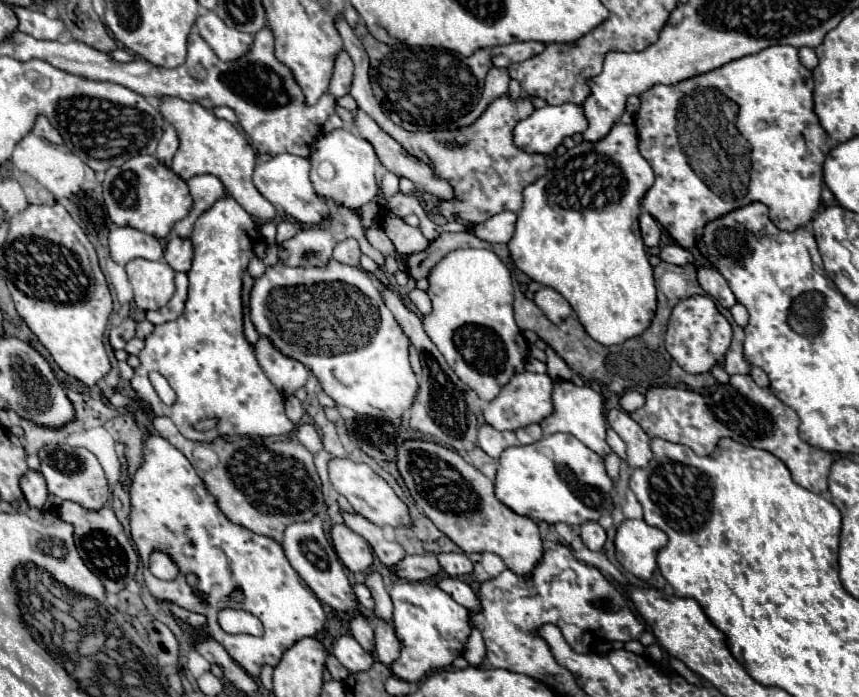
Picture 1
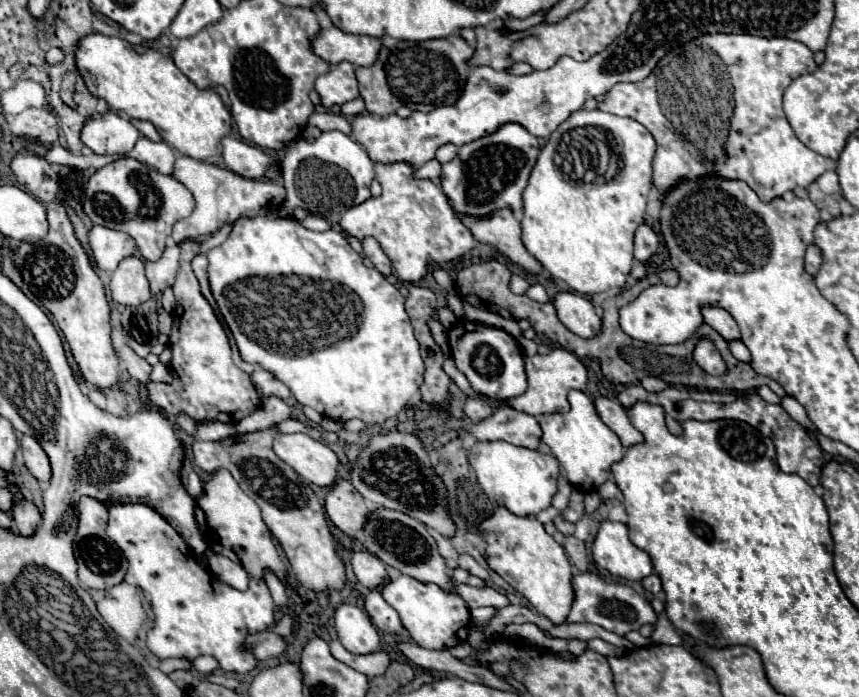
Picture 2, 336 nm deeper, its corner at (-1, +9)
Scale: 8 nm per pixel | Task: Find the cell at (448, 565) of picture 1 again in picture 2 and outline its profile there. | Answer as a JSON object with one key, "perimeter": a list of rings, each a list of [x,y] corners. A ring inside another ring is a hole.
{"perimeter":[[[460,554],[460,558],[458,558],[458,566],[462,568],[462,570],[468,570],[470,574],[474,574],[474,576],[478,576],[478,578],[482,578],[482,580],[490,580],[490,576],[488,576],[488,572],[472,558],[472,556],[468,556],[468,554]]]}

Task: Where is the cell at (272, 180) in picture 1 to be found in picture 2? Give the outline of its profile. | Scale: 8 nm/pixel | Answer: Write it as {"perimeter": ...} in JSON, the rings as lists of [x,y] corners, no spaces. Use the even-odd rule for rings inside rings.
{"perimeter":[[[224,138],[222,146],[224,146],[222,158],[226,160],[226,166],[244,178],[252,180],[264,178],[266,172],[278,164],[274,156],[270,156],[258,146],[250,146],[244,140]]]}

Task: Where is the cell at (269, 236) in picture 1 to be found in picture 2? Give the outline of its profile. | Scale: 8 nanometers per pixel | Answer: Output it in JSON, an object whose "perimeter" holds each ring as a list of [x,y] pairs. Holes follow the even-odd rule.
{"perimeter":[[[322,132],[314,142],[296,140],[286,148],[286,156],[280,164],[286,188],[286,200],[278,208],[278,216],[292,218],[296,208],[316,214],[346,212],[370,198],[370,184],[374,180],[374,162],[366,150],[344,132]]]}

